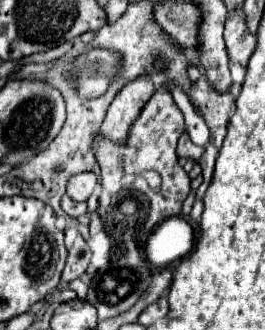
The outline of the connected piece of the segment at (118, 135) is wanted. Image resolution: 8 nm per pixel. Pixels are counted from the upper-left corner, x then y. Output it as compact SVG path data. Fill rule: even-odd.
M139 77L133 83L125 85L111 107L107 109L105 121L101 125L101 135L113 143L123 145L129 137L129 129L139 117L141 109L149 101L149 97L155 93L155 83L149 77Z

